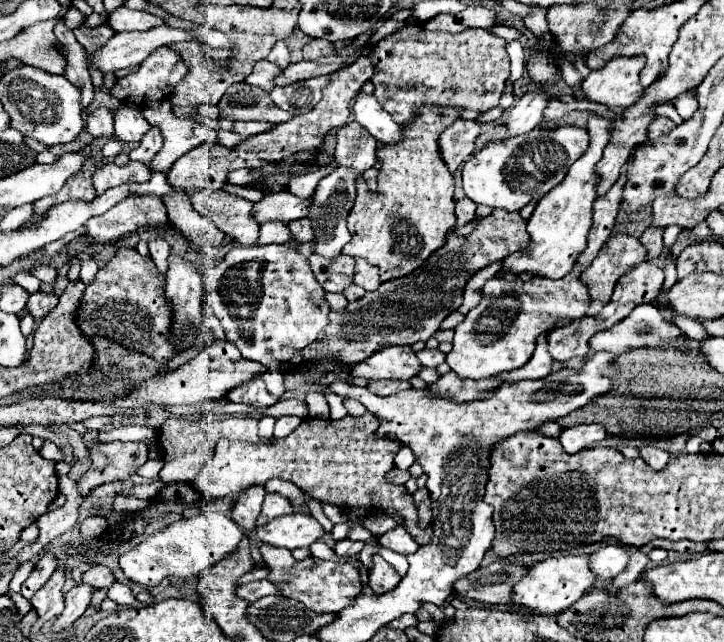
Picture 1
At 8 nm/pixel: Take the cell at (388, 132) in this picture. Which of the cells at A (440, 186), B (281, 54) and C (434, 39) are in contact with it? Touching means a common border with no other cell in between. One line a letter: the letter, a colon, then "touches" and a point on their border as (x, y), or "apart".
A: touches (394, 144)
B: apart
C: touches (386, 110)

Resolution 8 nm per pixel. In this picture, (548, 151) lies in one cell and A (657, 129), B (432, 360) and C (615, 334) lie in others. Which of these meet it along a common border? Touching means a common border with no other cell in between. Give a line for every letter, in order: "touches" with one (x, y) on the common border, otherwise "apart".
A: apart
B: apart
C: apart

